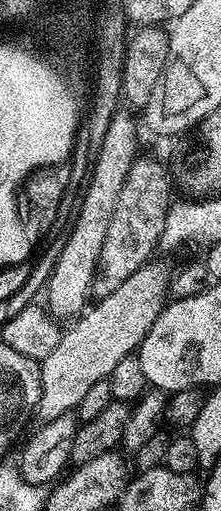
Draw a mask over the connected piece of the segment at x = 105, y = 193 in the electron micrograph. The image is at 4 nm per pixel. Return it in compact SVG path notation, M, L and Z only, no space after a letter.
M120 111L115 117L107 118L105 125L108 126L104 129L104 138L101 139L100 150L96 153L96 162L90 168L88 190L84 192L82 207L78 211L78 223L74 223L74 231L70 231L70 239L66 239L66 247L62 247L62 255L58 255L58 263L52 268L46 286L46 308L57 319L75 318L89 304L92 279L100 262L102 243L106 243L110 215L114 215L114 203L118 203L122 183L126 183L126 175L130 175L130 167L138 156L136 144L140 141L141 130L138 128L137 118L135 121L124 113Z

